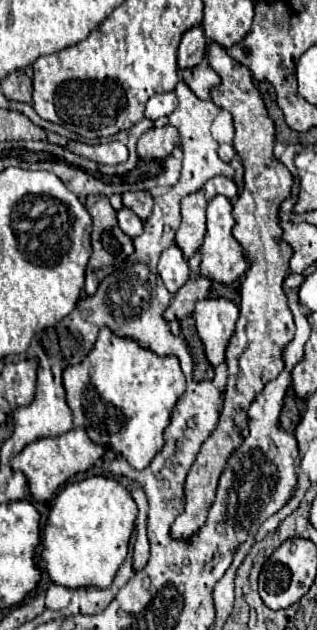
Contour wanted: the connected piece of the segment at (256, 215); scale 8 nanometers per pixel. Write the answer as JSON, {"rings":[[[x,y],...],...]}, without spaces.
{"rings":[[[208,43],[206,47],[208,65],[218,73],[220,85],[210,89],[212,101],[226,109],[234,117],[234,149],[246,167],[244,173],[244,191],[234,203],[234,239],[242,245],[244,255],[248,255],[250,269],[246,271],[246,279],[242,283],[242,301],[240,301],[240,319],[236,323],[230,345],[226,347],[226,363],[228,363],[228,385],[224,391],[224,407],[220,413],[220,421],[210,437],[202,443],[196,461],[192,463],[186,477],[186,509],[172,523],[172,537],[188,539],[198,533],[208,517],[208,509],[214,503],[218,477],[226,469],[226,461],[230,453],[244,441],[248,435],[248,407],[254,401],[256,393],[264,389],[264,383],[278,377],[284,369],[282,351],[288,341],[294,337],[294,321],[290,309],[286,305],[284,295],[284,277],[288,275],[288,261],[292,257],[290,245],[282,239],[282,229],[278,221],[278,207],[284,199],[290,197],[292,175],[290,171],[274,157],[274,123],[268,117],[268,111],[262,103],[258,89],[252,83],[250,71],[234,61],[226,49],[220,45]]]}

